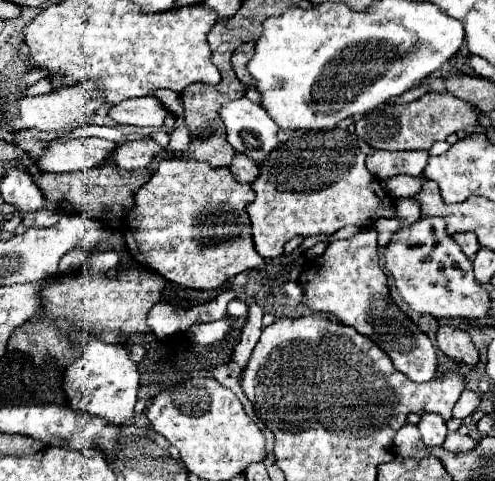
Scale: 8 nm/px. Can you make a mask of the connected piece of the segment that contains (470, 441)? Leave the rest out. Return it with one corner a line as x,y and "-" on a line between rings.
449,431
443,447
449,449
449,451
453,451
453,453
461,453
461,451
473,449
475,443
477,443
477,441
475,441
473,437
469,437
469,435
461,435
459,431

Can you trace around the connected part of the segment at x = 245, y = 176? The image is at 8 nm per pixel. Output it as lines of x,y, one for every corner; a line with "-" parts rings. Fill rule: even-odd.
235,153
231,163
233,163
233,165
229,165
229,171
233,173
233,177
235,177
237,181
241,181
241,183
251,183
251,181
255,181
259,167
257,167
257,163
255,163
253,159
249,159
249,157
243,155
243,153

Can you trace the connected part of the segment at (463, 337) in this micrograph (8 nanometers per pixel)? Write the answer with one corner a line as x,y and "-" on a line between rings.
439,321
437,345
447,357
451,357
455,361
463,361
463,363
469,363
469,365
475,365
479,361
479,351
471,343
469,333
463,331
461,327

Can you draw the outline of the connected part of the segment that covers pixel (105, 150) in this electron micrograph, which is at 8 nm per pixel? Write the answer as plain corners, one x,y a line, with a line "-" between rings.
95,137
69,139
65,143
55,141
49,143
45,153
37,159
37,169
39,173
71,173
91,169
105,161
115,147
117,143

